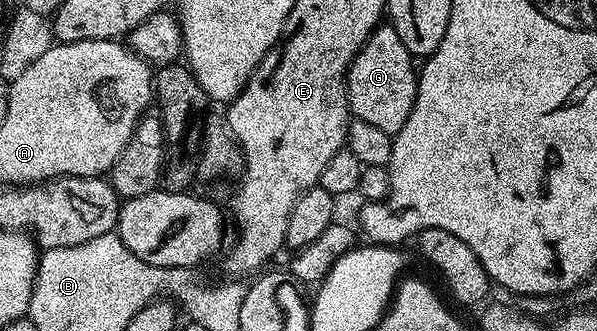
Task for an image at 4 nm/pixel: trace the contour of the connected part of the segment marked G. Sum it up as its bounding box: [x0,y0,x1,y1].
[347,25,419,136]

